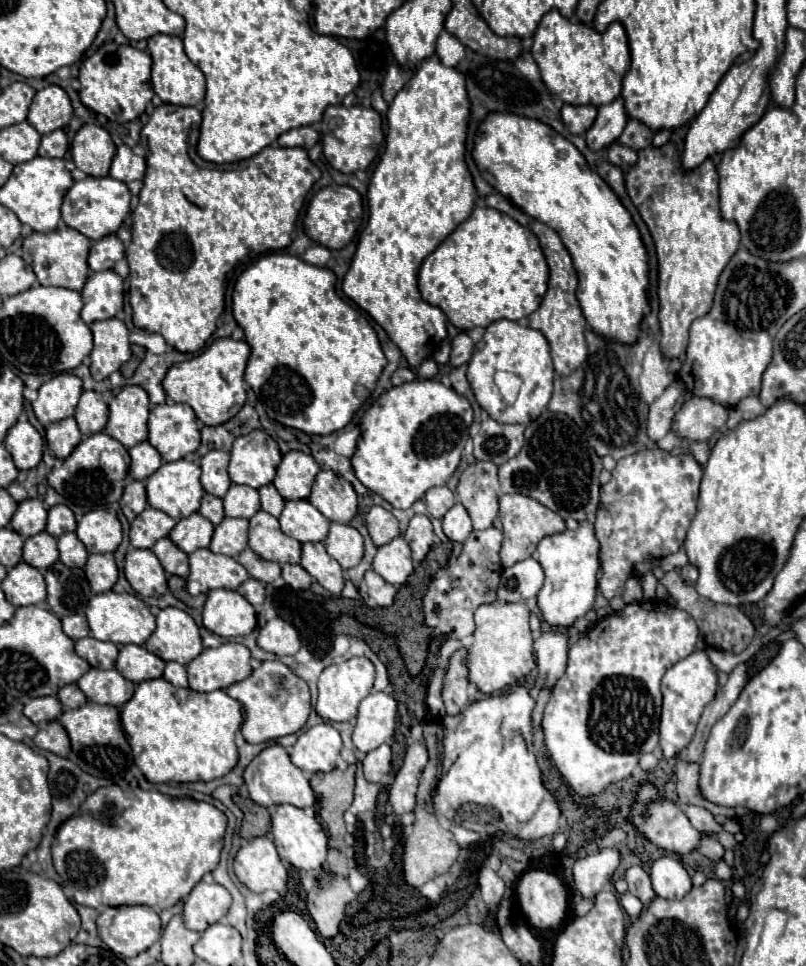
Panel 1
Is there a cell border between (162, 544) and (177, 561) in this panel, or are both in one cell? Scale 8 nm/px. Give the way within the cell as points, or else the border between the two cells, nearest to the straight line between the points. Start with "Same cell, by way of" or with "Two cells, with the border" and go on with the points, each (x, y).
Same cell, by way of (173, 553)

